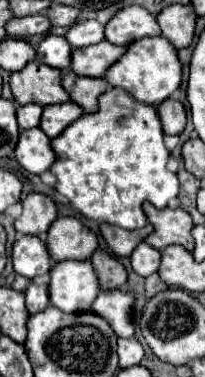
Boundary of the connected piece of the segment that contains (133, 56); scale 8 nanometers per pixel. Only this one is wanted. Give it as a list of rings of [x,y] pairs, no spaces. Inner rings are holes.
[[[163,36],[135,40],[133,44],[127,46],[127,52],[119,58],[119,62],[107,68],[105,80],[111,86],[123,88],[125,92],[129,92],[135,100],[149,106],[157,106],[181,86],[181,64],[177,58],[177,50]]]

